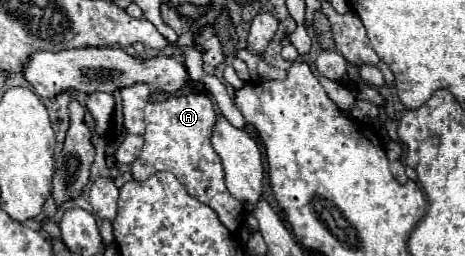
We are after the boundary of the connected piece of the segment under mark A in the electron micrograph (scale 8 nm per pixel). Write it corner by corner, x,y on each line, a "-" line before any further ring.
200,92
170,96
164,102
150,102
146,106
144,118
144,148
140,156
132,162
134,180
148,180
158,170
168,170
182,182
190,196
210,206
230,232
238,232
238,228
244,224
246,210
234,196
230,196
224,184
224,170
220,158
210,144
212,126
216,122
212,100

